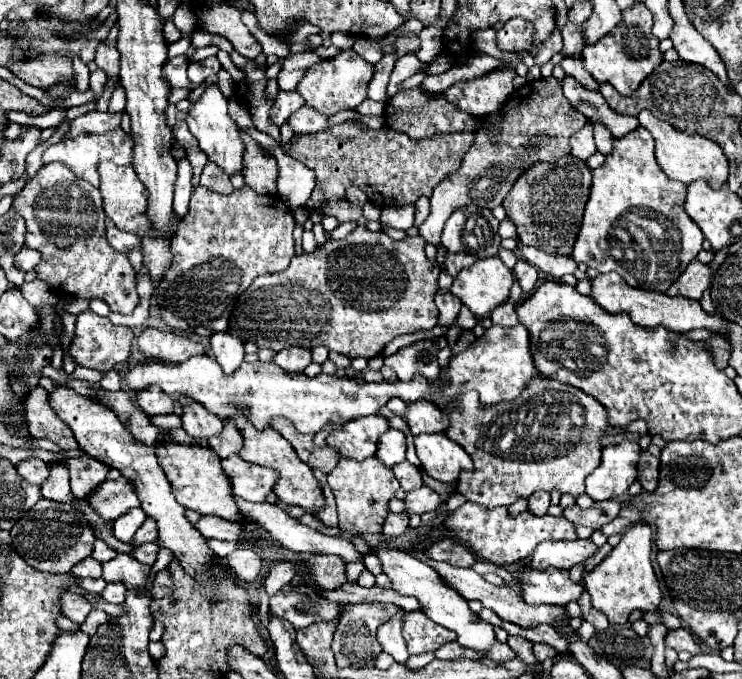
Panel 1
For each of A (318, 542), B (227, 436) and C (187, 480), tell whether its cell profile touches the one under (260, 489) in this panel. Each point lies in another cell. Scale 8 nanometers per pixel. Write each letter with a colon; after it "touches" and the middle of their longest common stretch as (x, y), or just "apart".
A: touches (249, 500)
B: touches (229, 455)
C: touches (227, 478)

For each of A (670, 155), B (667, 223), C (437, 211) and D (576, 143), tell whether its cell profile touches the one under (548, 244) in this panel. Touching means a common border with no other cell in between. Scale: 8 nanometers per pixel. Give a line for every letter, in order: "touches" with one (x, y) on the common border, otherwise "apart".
A: apart
B: touches (583, 213)
C: touches (530, 167)
D: touches (577, 157)

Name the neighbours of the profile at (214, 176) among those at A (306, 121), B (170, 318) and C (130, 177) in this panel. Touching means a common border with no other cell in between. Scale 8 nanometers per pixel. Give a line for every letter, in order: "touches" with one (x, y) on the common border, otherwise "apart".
A: apart
B: touches (216, 191)
C: apart

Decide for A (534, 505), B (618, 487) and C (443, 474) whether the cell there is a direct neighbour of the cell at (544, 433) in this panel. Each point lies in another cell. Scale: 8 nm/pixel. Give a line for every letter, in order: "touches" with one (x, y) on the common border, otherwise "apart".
A: touches (536, 491)
B: touches (593, 470)
C: touches (465, 451)

